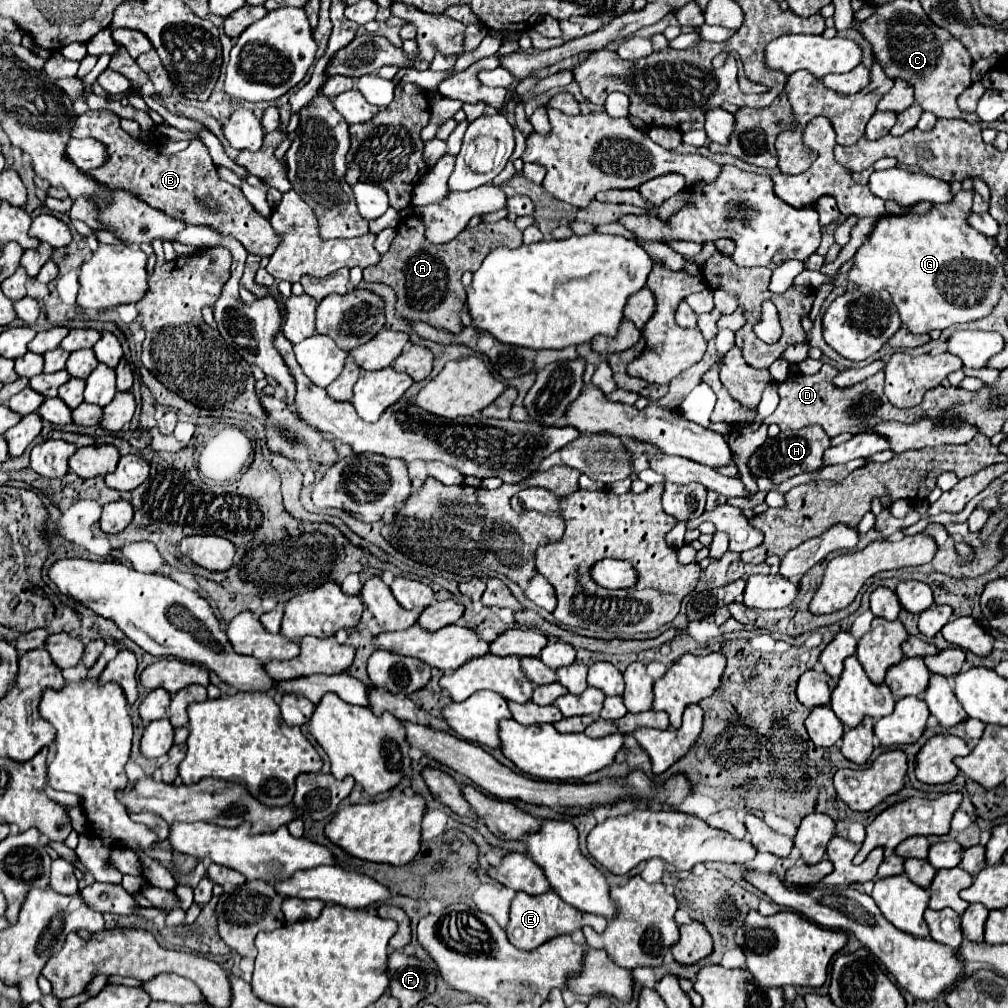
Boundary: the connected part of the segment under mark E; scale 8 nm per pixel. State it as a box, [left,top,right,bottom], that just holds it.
[506,891,606,951]

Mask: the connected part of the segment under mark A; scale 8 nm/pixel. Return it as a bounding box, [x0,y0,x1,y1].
[364,215,522,333]

